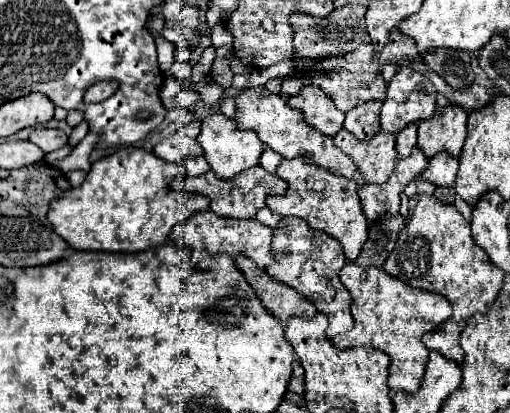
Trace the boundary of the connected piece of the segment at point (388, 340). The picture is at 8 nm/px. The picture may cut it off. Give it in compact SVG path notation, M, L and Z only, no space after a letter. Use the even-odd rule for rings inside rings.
M347 263L339 273L339 279L351 293L351 299L353 299L351 315L353 315L355 325L345 335L333 337L331 343L337 349L359 347L359 345L377 347L379 351L387 353L391 359L389 389L405 391L405 393L417 391L423 379L427 357L429 357L429 351L425 351L421 337L451 317L449 301L429 291L411 289L399 279L385 275L385 271L379 267L361 267L357 263Z

